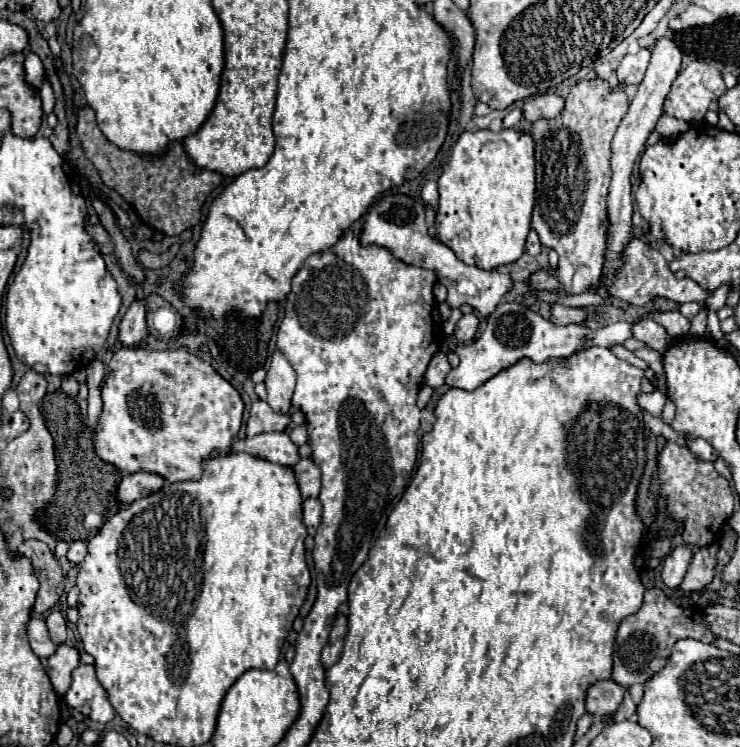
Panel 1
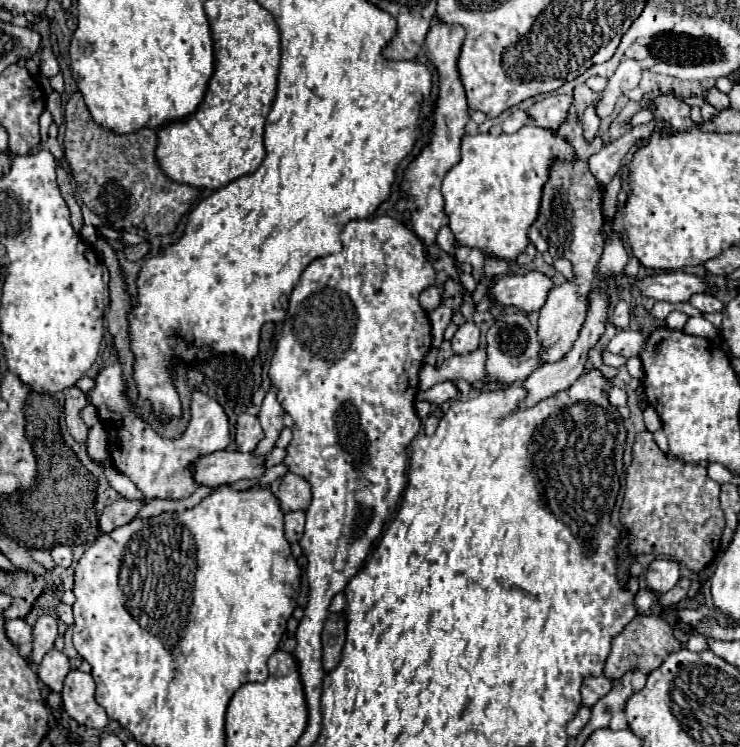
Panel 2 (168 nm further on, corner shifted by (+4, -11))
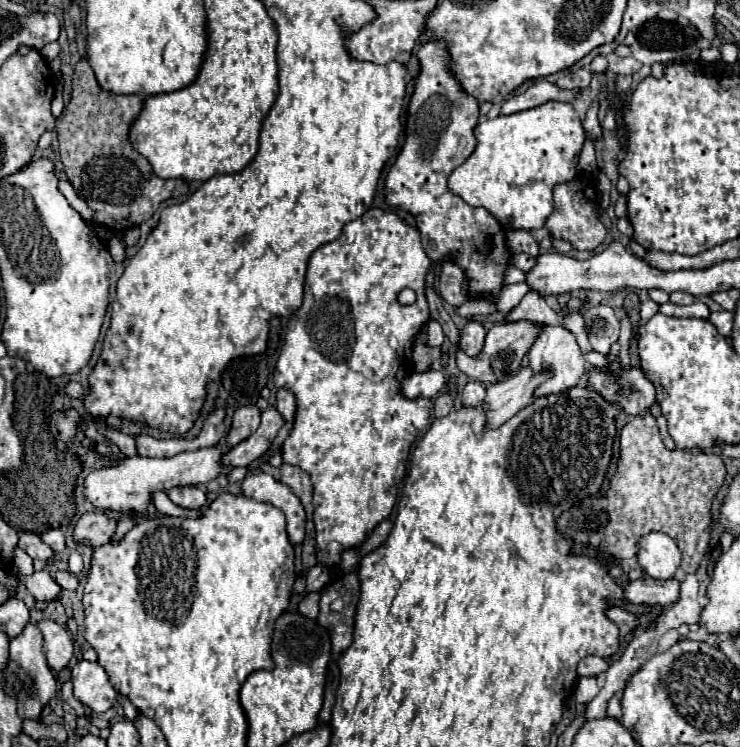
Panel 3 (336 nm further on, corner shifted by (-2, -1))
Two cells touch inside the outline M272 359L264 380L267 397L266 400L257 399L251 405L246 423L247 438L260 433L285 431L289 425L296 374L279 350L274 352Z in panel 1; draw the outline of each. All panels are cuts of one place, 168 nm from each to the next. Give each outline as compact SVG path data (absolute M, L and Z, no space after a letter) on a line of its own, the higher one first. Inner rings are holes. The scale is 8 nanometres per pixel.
M279 350L274 352L272 359L264 380L267 391L266 403L273 412L288 415L292 412L291 401L296 386L296 374L293 366L285 360Z
M266 400L253 401L247 419L246 437L256 437L260 433L285 431L289 425L288 415L273 412Z

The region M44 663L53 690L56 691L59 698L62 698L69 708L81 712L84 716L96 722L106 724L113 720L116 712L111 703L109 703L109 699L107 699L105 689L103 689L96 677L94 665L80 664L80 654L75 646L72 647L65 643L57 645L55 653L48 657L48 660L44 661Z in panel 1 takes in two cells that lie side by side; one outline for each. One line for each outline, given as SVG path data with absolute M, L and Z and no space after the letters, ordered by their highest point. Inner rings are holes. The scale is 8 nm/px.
M62 643L48 660L44 661L53 690L62 698L71 686L73 670L80 664L80 654L72 646Z
M79 664L73 670L71 686L62 700L69 708L96 722L106 724L116 716L105 689L96 677L94 665Z

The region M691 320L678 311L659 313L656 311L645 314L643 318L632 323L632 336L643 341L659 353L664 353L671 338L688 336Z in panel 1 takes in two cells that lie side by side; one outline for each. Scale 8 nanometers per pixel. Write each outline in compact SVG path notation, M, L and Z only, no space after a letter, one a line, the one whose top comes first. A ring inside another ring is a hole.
M656 311L649 312L644 315L644 318L654 319L657 323L661 324L662 327L667 331L669 338L685 337L688 336L691 320L685 318L678 311L668 311L659 313Z
M641 318L632 323L632 336L643 341L646 347L651 347L659 353L664 353L671 339L667 331L654 319Z

